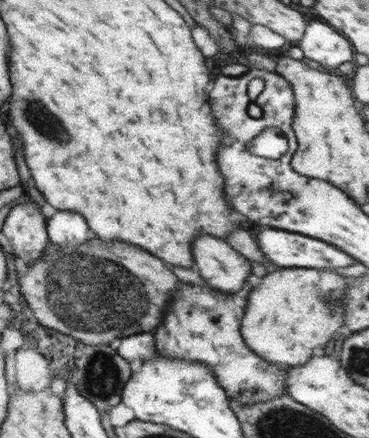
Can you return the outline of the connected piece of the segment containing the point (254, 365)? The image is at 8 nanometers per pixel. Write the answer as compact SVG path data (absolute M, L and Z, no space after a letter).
M248 281L232 294L208 285L200 287L180 282L171 292L162 324L156 328L156 334L153 334L158 353L165 357L206 363L230 400L236 399L247 405L286 395L288 378L287 372L256 355L241 336L241 320L252 289Z

